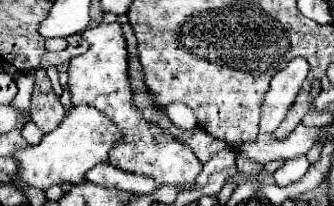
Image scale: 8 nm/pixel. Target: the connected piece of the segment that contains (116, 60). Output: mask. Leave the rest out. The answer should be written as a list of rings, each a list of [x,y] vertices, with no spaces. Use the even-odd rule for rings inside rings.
[[[119,23],[99,25],[93,29],[85,29],[81,37],[89,43],[89,51],[85,55],[73,57],[69,63],[69,91],[73,105],[87,103],[97,107],[103,115],[107,115],[121,129],[121,143],[109,151],[109,163],[131,173],[143,173],[153,177],[159,185],[183,185],[193,183],[201,171],[201,163],[177,139],[173,139],[167,131],[147,123],[133,109],[131,89],[127,81],[127,51],[125,37]]]

